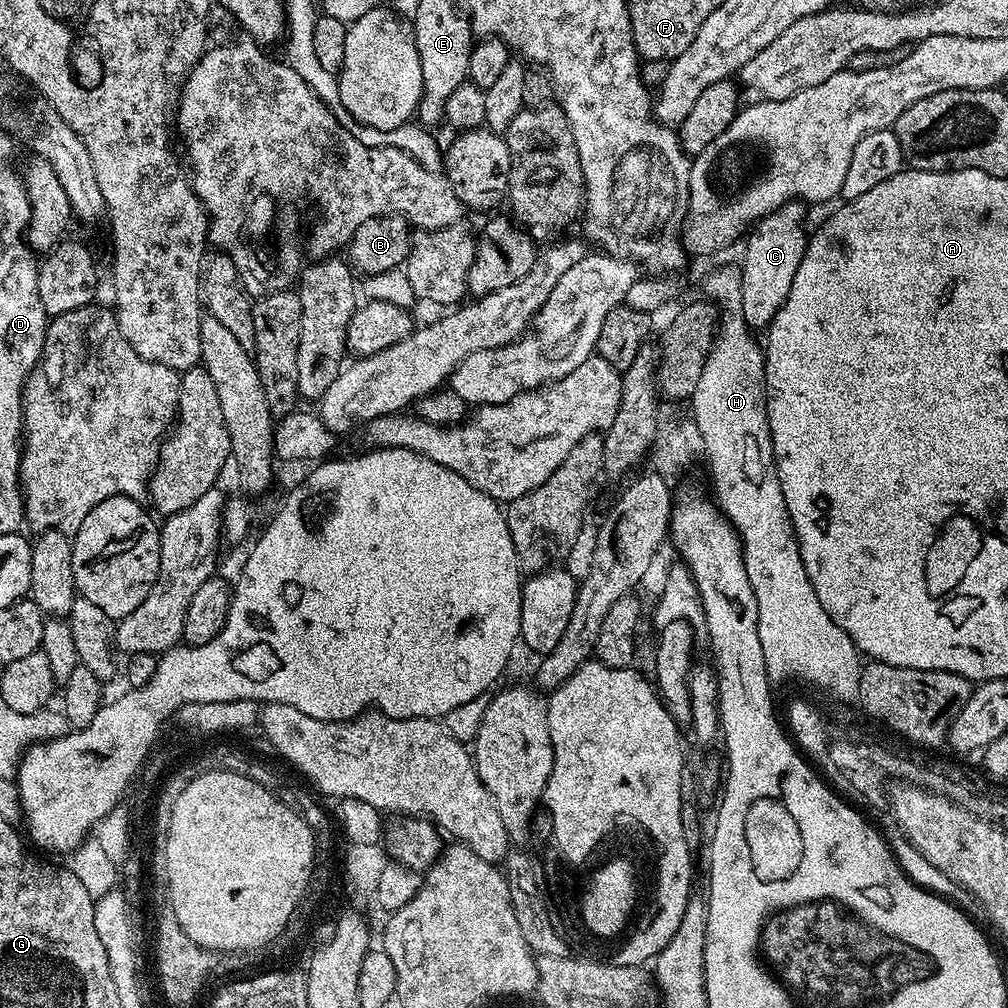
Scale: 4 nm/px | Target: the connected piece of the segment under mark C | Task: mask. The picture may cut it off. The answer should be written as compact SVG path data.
M801 201L786 202L756 221L743 241L744 261L738 271L740 312L753 330L767 329L790 292L794 274L798 272L798 262L802 262L802 254L806 254L808 245L810 228L804 225L808 220L807 210Z

